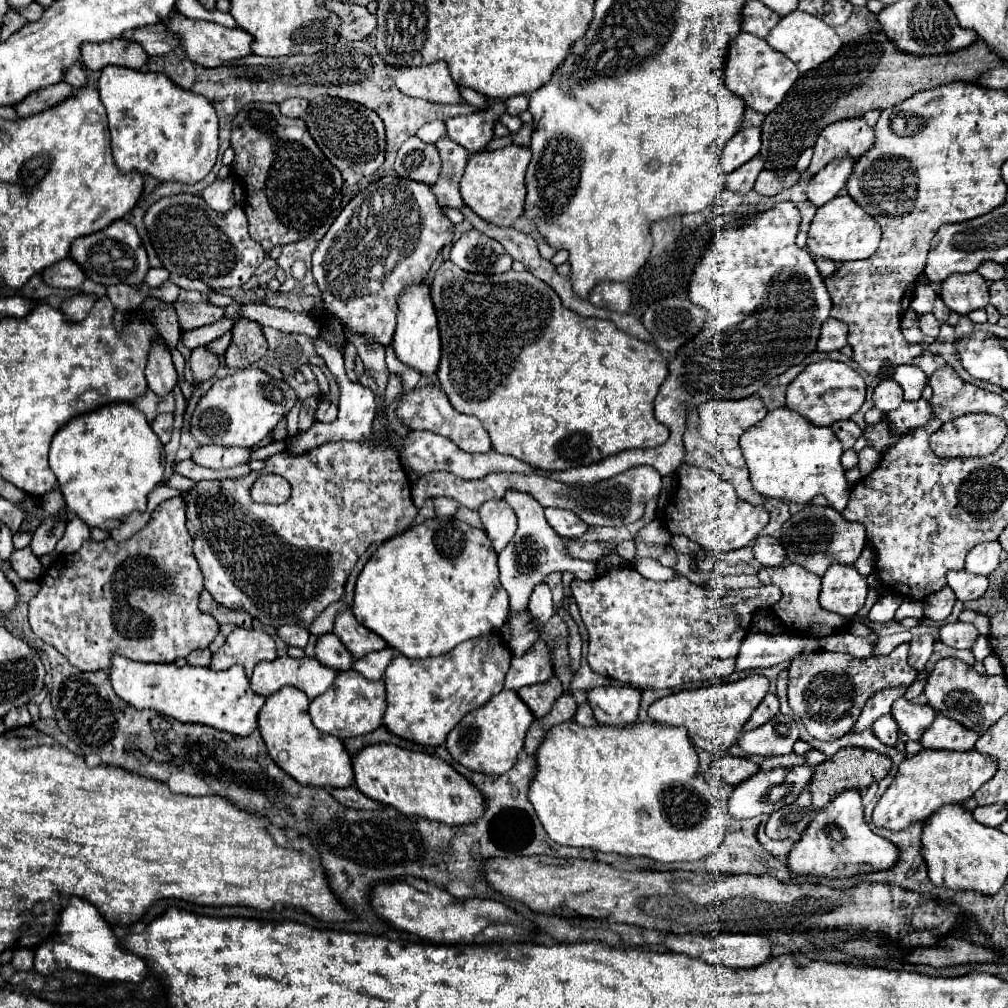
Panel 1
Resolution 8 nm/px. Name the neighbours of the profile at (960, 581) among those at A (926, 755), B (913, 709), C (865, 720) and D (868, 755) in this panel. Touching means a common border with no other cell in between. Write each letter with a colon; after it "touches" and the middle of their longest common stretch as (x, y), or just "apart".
A: apart
B: apart
C: apart
D: apart

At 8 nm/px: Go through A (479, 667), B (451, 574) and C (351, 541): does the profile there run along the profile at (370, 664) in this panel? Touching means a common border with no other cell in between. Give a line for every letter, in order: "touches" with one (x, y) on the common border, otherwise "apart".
A: touches (387, 665)
B: touches (392, 647)
C: apart

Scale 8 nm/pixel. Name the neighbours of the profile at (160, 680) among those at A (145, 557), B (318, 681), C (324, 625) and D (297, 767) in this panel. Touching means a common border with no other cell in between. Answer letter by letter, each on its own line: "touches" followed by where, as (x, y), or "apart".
A: touches (135, 660)
B: touches (253, 690)
C: apart
D: touches (258, 712)

